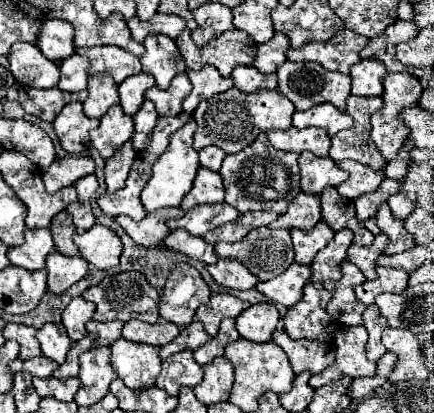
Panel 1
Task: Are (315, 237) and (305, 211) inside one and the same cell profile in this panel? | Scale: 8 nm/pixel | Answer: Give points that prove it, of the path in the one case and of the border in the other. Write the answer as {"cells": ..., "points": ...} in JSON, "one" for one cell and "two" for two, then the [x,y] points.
{"cells":"two","points":[[291,231],[293,229],[309,230],[322,219]]}

